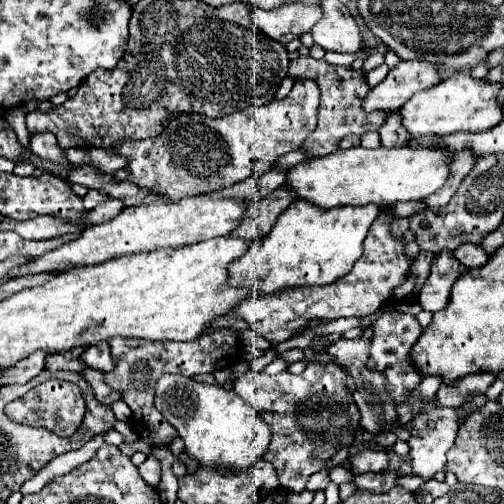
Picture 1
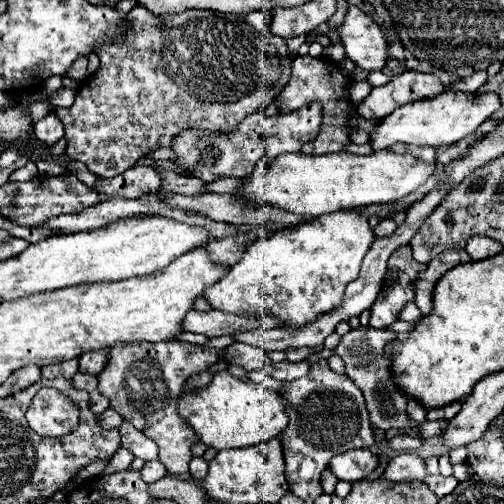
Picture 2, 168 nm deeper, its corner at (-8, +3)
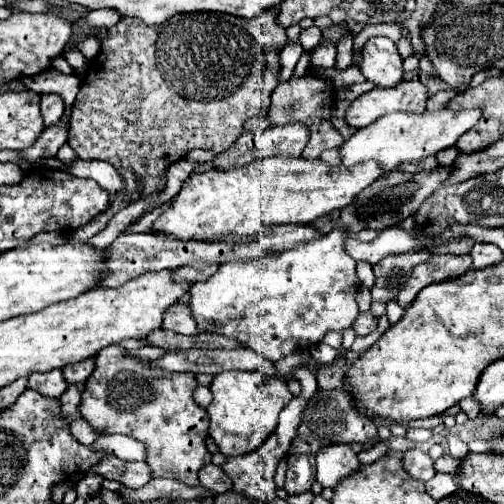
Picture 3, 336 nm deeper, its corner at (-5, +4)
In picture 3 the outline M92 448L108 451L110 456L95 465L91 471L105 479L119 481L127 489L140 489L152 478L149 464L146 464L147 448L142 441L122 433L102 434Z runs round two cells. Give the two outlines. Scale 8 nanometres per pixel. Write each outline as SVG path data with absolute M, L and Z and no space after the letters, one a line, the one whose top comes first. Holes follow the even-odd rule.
M122 433L102 434L93 442L92 448L108 451L110 455L128 462L139 462L147 458L145 444Z
M110 455L102 460L91 472L103 475L105 479L119 481L122 486L131 490L144 487L152 478L152 472L149 464L146 464L146 460L128 462L115 455Z

